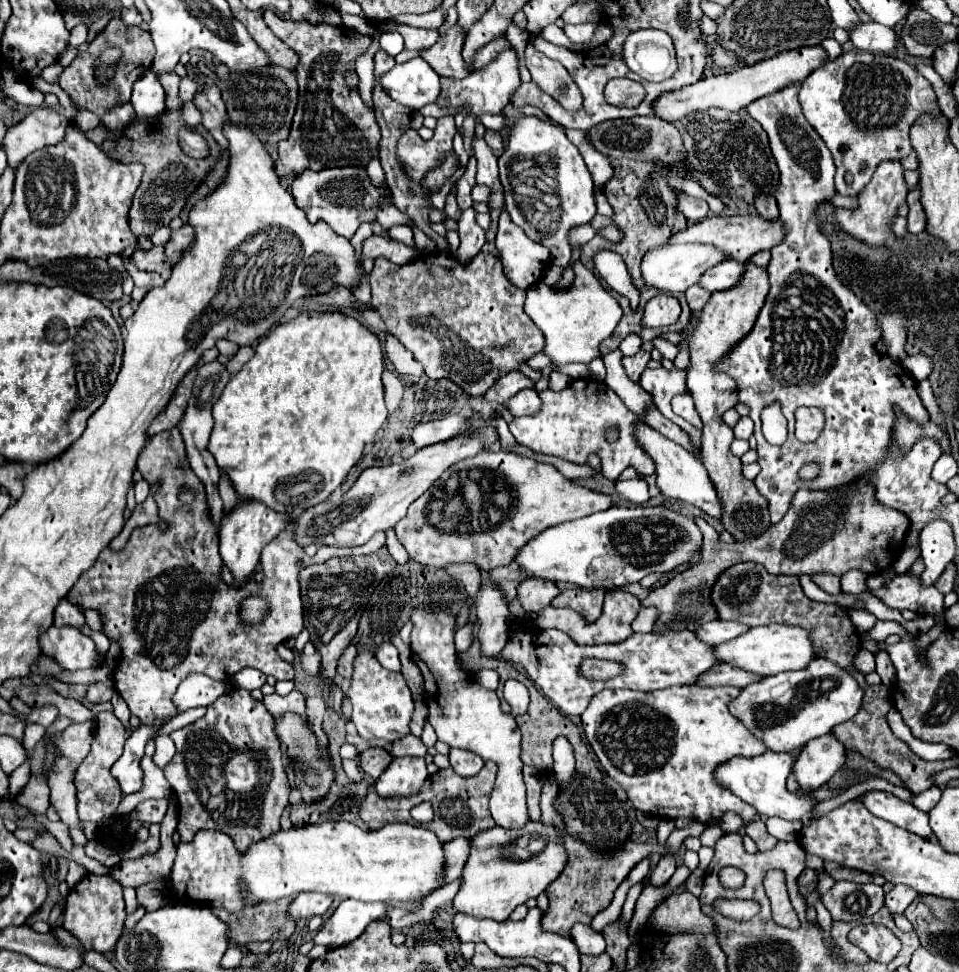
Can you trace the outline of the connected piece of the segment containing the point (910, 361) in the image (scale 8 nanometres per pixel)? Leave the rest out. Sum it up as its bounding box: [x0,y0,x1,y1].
[903,353,931,381]

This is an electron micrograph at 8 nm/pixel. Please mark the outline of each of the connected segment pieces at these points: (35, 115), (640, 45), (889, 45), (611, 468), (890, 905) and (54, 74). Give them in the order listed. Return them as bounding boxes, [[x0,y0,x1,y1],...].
[[3,107,69,169],[623,29,677,81],[845,23,897,53],[509,379,655,481],[885,885,917,917],[41,63,63,83]]

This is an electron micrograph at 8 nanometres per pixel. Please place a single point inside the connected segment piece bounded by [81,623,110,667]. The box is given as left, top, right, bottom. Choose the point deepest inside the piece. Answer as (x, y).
(102, 642)

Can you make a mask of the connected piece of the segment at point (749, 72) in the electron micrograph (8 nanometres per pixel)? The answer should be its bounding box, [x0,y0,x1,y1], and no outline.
[653,45,827,123]

